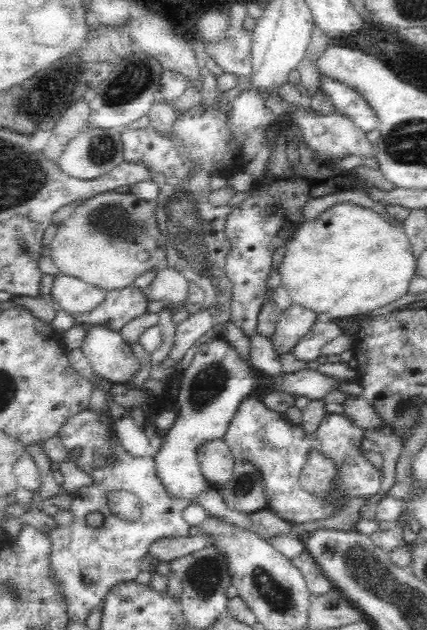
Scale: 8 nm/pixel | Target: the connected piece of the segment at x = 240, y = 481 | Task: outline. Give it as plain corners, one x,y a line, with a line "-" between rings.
236,460
233,475
218,487
224,503
240,513
254,513
268,509
268,497
264,492
264,480
252,464

